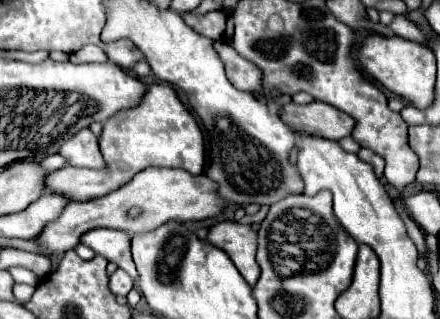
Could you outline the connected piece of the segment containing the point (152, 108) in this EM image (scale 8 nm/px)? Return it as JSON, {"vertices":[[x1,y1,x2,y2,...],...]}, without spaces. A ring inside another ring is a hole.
{"vertices":[[152,84,144,100,130,110,116,112,104,122,100,135,100,152,106,166,102,170,64,166,48,174,48,192,60,192,70,198,98,198,128,183,136,174,150,166,182,168,190,174,202,174,206,164,204,134,182,104,176,90,168,84]]}

